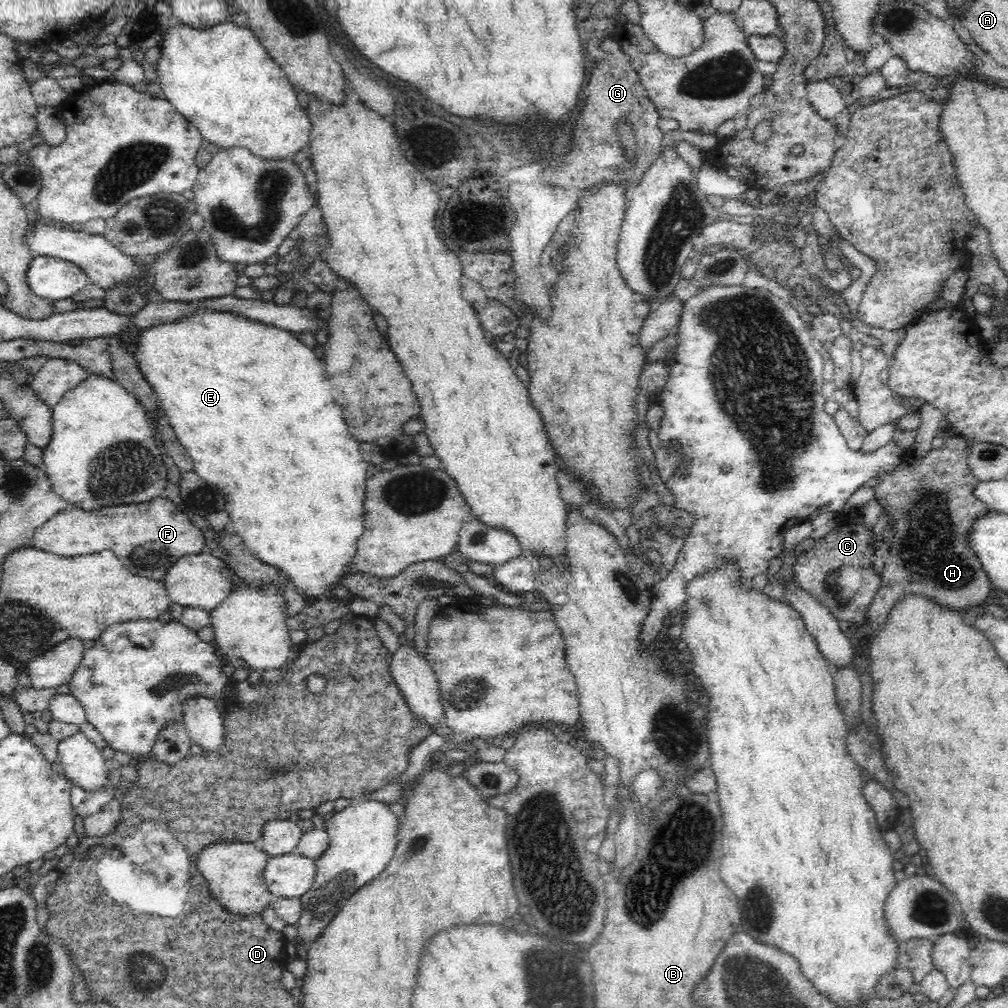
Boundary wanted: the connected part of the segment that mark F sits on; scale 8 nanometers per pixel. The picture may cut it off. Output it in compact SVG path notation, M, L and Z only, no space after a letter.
M160 496L140 504L110 505L91 511L73 507L70 512L58 512L35 530L30 543L32 547L58 554L58 556L82 556L86 552L112 550L120 558L120 562L126 566L128 572L134 572L136 576L162 581L167 570L180 557L207 551L204 541L204 535L192 523L191 515L169 499Z

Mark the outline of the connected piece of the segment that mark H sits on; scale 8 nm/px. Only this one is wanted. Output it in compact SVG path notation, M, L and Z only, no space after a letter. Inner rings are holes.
M956 434L945 437L942 446L930 448L920 457L906 450L900 464L890 472L880 472L875 475L877 484L874 489L874 499L888 517L887 526L892 527L892 539L889 543L888 557L885 560L884 572L881 575L881 585L868 606L867 618L864 624L878 627L888 620L890 612L898 600L906 595L922 595L943 604L947 608L959 610L978 609L984 600L990 596L991 582L974 551L969 546L970 526L974 518L989 512L988 505L973 495L978 479L973 475L967 464L970 442Z

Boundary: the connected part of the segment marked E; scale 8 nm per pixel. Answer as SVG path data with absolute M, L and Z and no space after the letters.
M198 309L190 312L190 316L182 316L173 323L158 324L158 328L150 327L140 335L140 350L136 350L135 362L140 366L143 378L150 383L158 397L162 408L166 411L169 423L175 436L182 444L187 454L193 460L193 470L209 485L217 487L223 496L223 509L229 515L229 528L236 533L244 546L254 558L264 564L282 571L294 584L294 589L300 592L309 603L323 597L333 598L332 590L342 579L350 577L350 564L357 553L357 540L365 531L365 514L362 498L366 496L366 468L369 466L360 453L360 441L353 438L348 425L333 397L333 387L327 379L322 360L318 359L310 347L290 334L290 330L279 329L274 325L258 323L246 319L246 316L234 316L233 312L212 312Z

